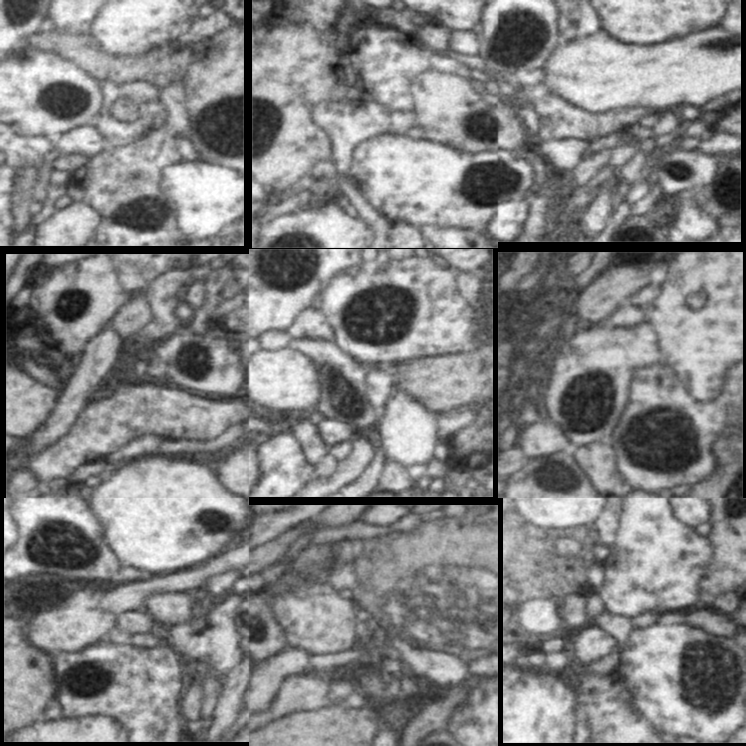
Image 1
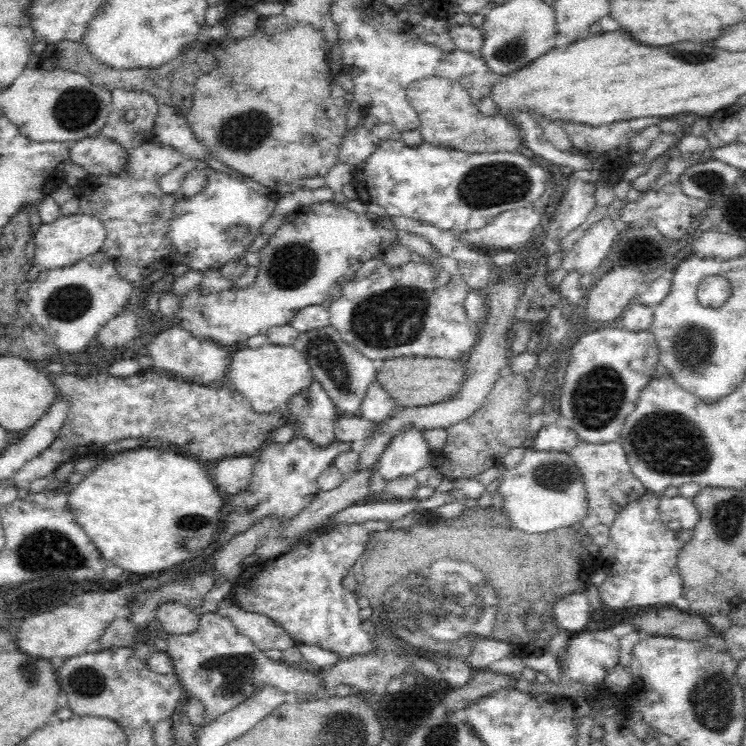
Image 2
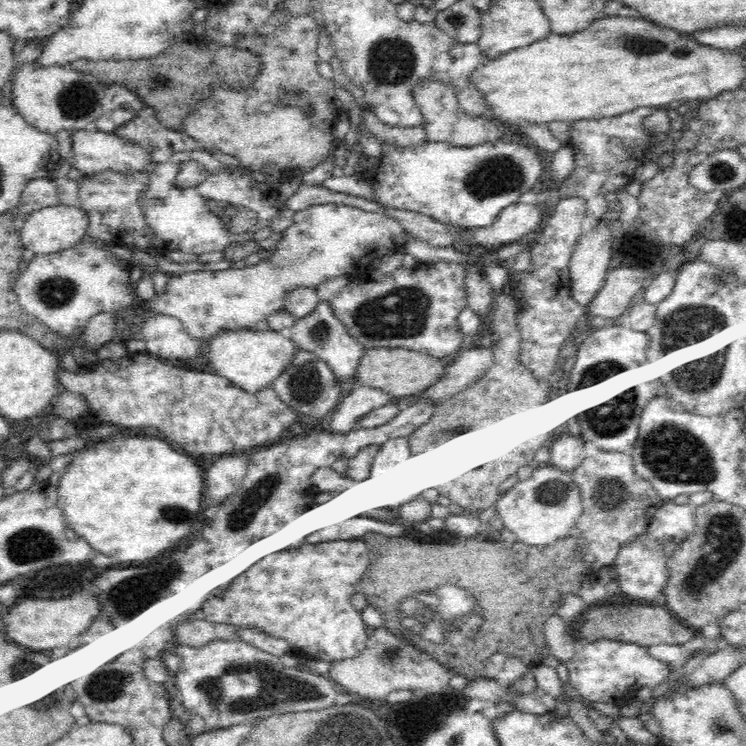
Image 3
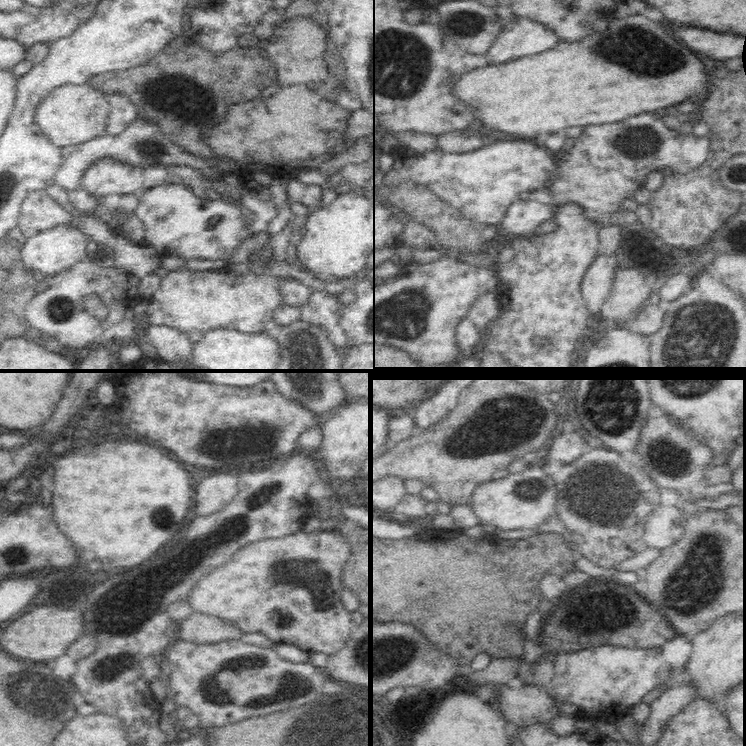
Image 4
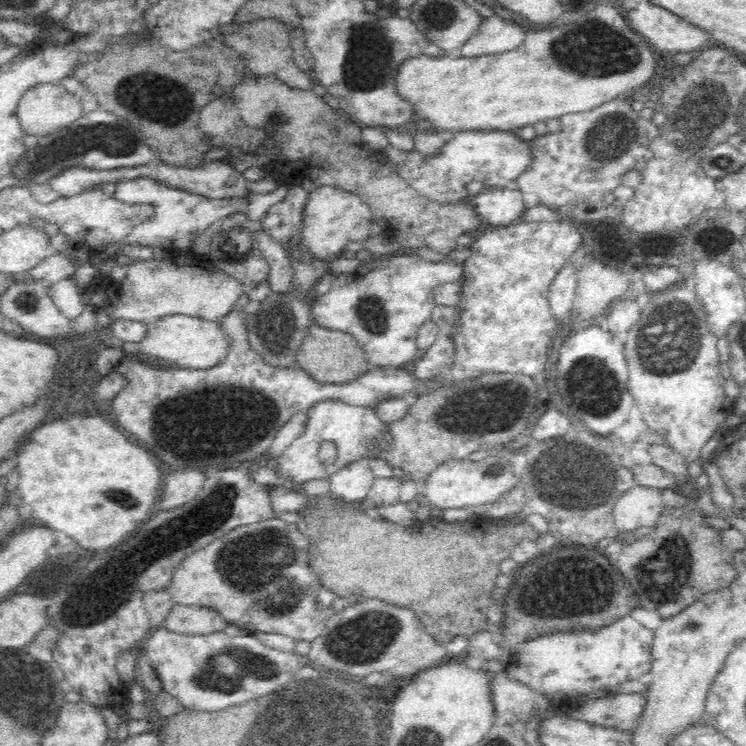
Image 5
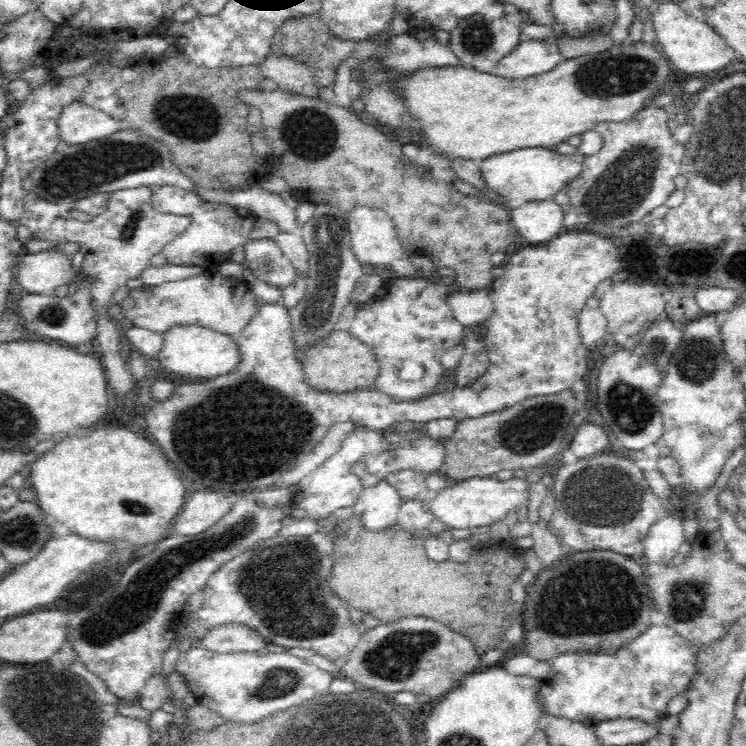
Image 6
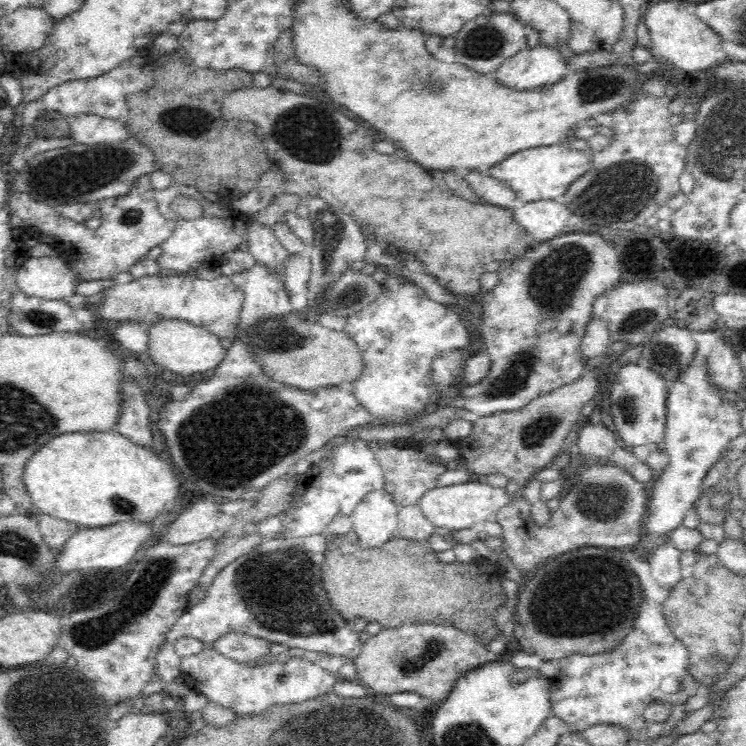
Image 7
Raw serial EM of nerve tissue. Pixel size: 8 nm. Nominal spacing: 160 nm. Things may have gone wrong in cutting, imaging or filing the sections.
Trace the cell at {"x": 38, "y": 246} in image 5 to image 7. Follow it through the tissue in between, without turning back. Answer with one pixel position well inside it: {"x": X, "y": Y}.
{"x": 50, "y": 278}

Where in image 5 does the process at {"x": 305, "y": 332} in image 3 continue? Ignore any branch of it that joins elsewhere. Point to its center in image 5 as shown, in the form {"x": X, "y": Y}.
{"x": 281, "y": 274}

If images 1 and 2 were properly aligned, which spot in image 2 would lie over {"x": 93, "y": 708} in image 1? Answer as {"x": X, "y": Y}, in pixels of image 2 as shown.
{"x": 89, "y": 712}

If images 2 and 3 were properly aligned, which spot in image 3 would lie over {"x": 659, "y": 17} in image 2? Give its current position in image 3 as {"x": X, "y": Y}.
{"x": 654, "y": 7}

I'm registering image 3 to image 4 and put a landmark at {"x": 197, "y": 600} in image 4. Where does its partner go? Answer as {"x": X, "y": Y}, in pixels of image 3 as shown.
{"x": 205, "y": 608}

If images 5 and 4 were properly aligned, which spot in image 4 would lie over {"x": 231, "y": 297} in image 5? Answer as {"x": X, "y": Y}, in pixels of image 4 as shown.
{"x": 261, "y": 306}

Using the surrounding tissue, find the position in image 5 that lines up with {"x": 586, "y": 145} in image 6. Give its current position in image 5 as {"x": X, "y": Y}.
{"x": 554, "y": 130}

